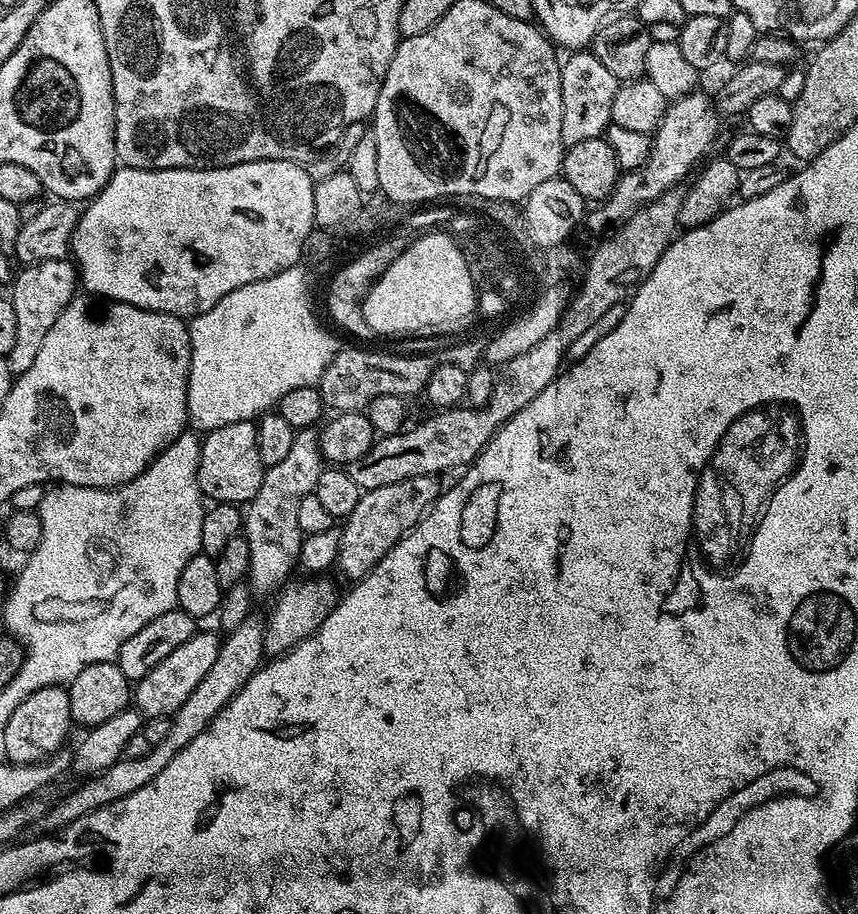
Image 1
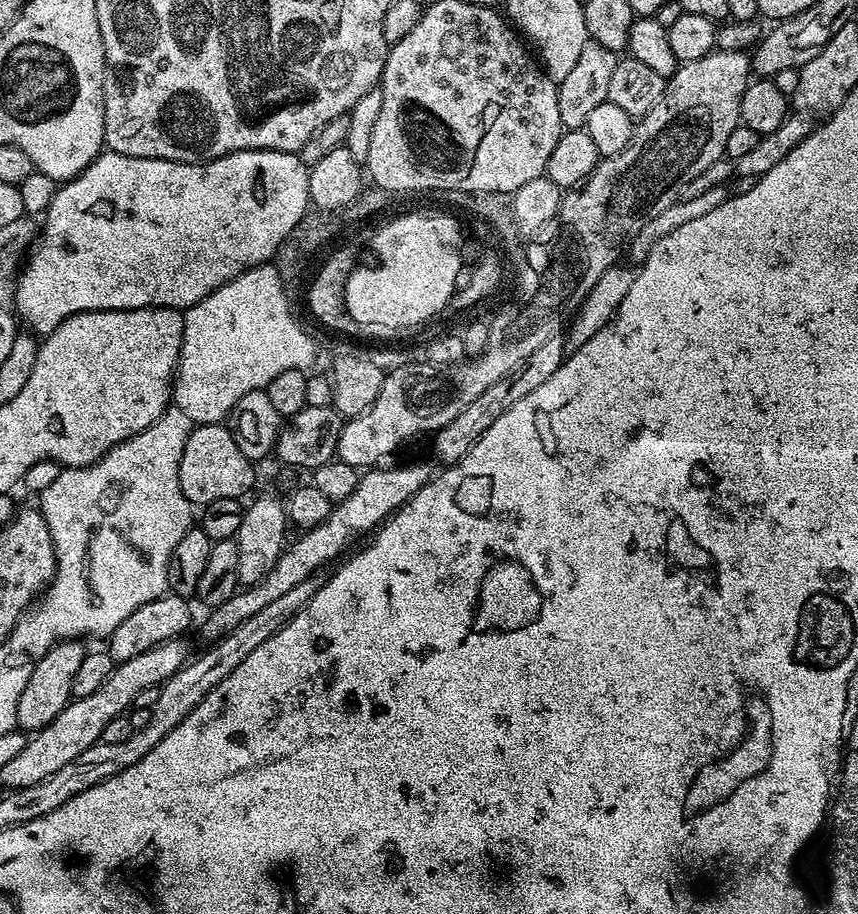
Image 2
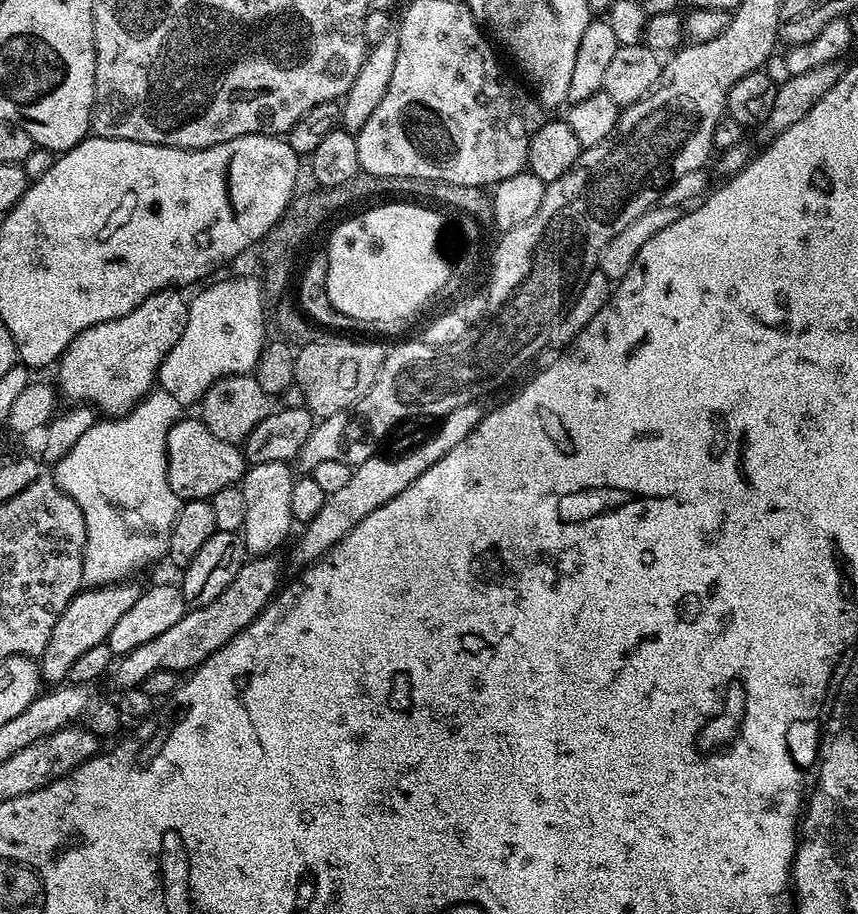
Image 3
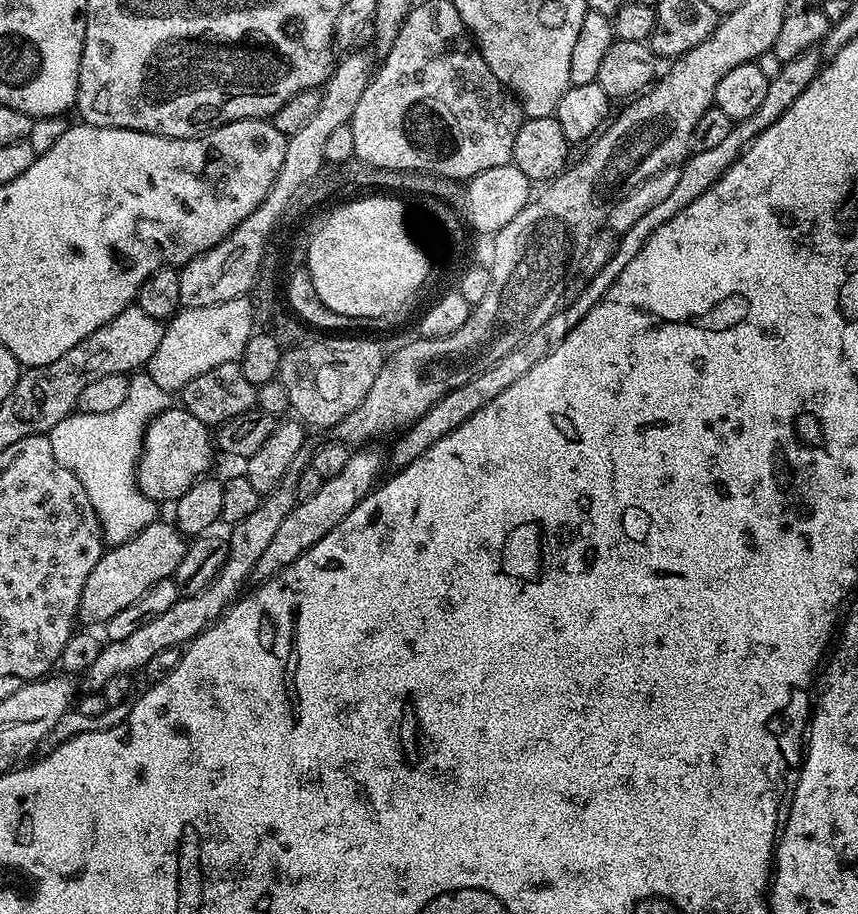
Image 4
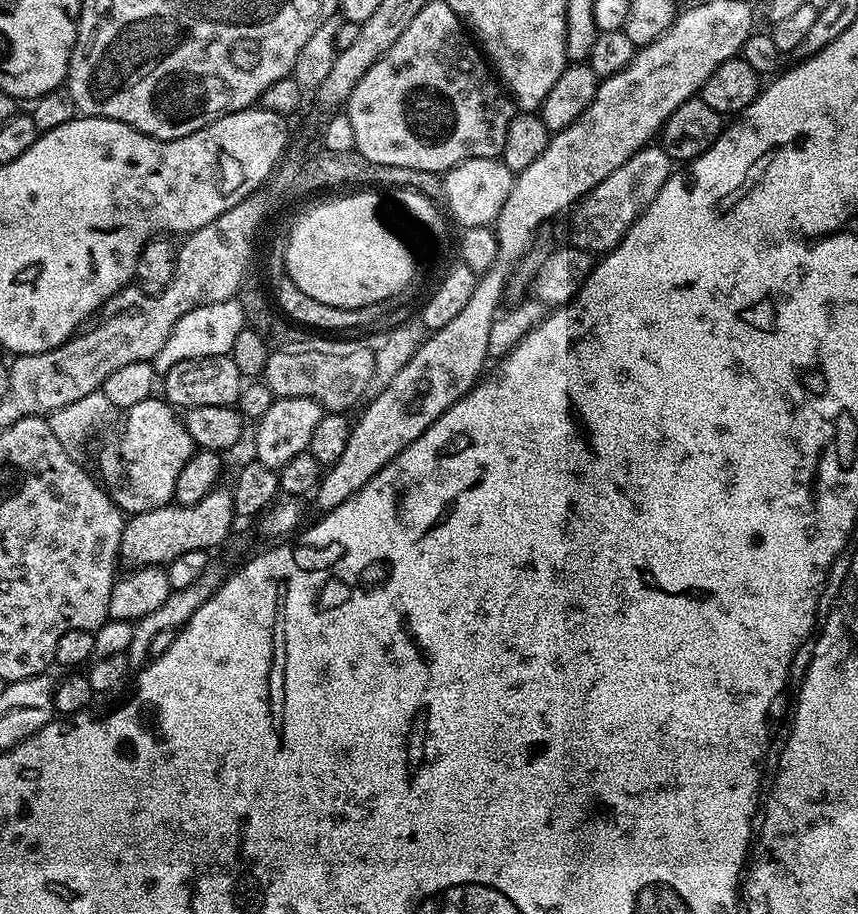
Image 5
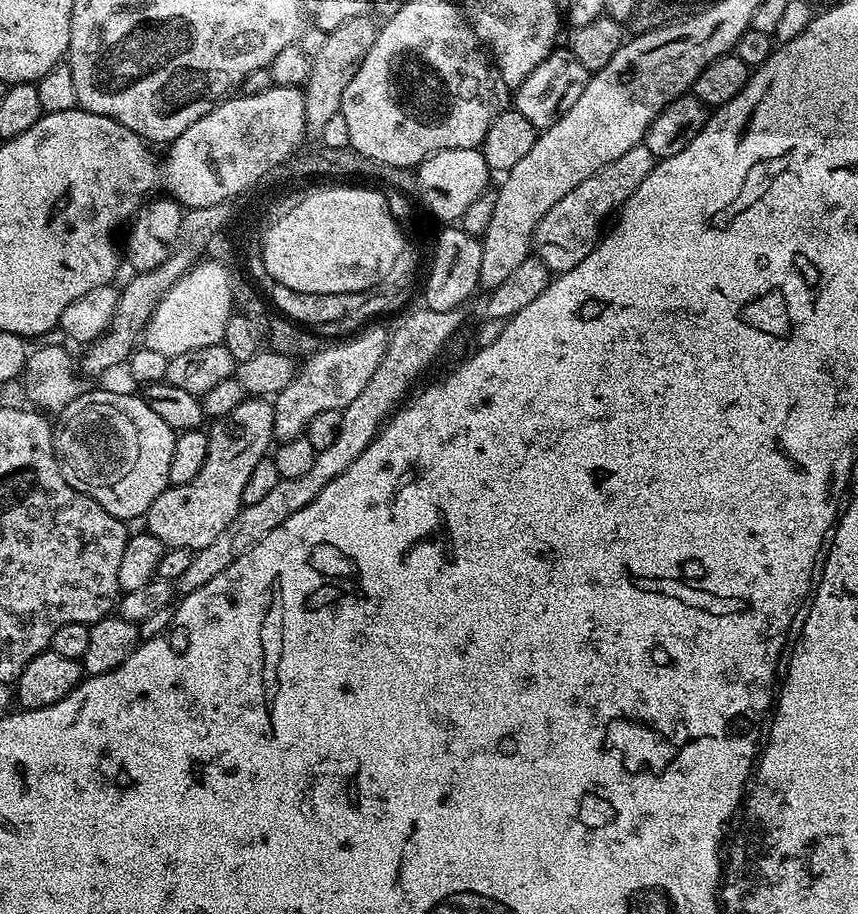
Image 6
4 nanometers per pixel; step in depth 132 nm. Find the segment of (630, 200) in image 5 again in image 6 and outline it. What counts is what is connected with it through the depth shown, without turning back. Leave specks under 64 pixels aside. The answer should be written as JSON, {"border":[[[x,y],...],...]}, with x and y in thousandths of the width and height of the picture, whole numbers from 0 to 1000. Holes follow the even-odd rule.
{"border":[[[748,156],[739,160],[739,164],[730,164],[725,173],[697,186],[697,190],[683,195],[683,199],[669,204],[669,208],[664,208],[664,212],[660,212],[660,217],[654,217],[647,225],[641,225],[632,243],[627,243],[625,254],[620,257],[624,283],[631,284],[643,300],[669,295],[669,291],[674,291],[699,264],[705,248],[704,240],[709,235],[712,237],[737,216],[739,208],[748,204],[753,190],[758,190],[765,176],[765,171],[758,168],[758,164],[753,164]]]}

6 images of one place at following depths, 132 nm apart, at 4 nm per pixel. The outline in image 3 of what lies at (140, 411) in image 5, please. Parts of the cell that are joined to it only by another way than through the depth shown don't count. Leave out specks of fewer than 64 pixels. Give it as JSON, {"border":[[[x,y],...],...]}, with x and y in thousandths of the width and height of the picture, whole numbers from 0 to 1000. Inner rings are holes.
{"border":[[[213,457],[206,461],[196,479],[196,526],[198,536],[209,547],[246,547],[254,536],[263,536],[269,530],[279,531],[284,524],[287,504],[276,487],[259,484],[259,479],[245,475],[232,457]]]}

